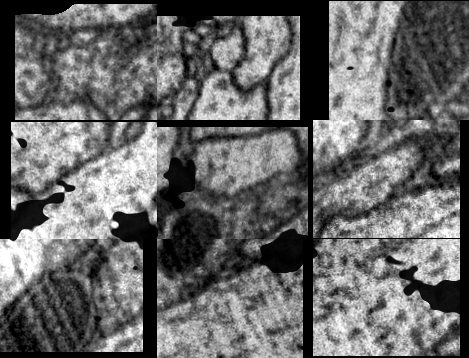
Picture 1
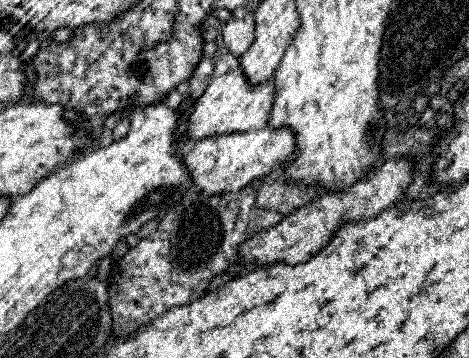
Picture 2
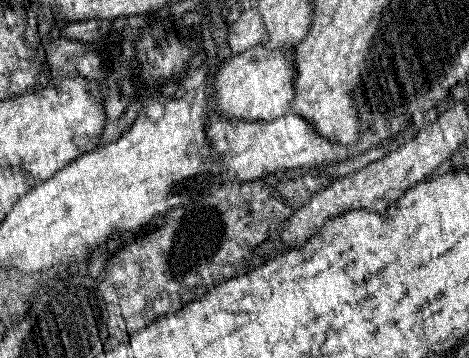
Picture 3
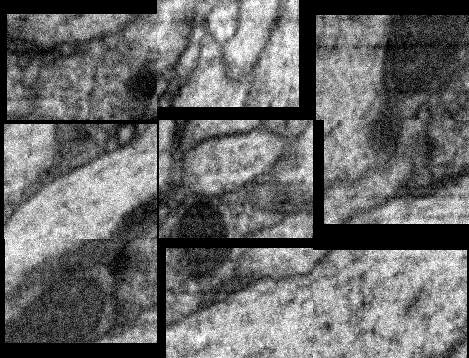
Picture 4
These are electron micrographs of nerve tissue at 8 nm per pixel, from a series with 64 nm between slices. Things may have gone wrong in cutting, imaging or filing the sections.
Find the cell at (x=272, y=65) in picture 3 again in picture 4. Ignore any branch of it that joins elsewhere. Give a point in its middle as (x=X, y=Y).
(x=207, y=97)

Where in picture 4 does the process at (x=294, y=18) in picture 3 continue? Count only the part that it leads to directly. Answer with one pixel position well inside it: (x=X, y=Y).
(x=258, y=15)

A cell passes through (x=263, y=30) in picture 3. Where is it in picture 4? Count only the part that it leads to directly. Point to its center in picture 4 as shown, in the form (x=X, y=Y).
(x=222, y=23)

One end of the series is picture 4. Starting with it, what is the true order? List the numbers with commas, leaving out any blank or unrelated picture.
4, 2, 1, 3

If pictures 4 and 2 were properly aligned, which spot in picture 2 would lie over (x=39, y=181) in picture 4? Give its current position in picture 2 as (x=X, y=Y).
(x=35, y=177)

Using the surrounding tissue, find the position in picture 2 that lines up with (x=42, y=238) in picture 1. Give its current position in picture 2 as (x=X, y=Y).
(x=31, y=236)

